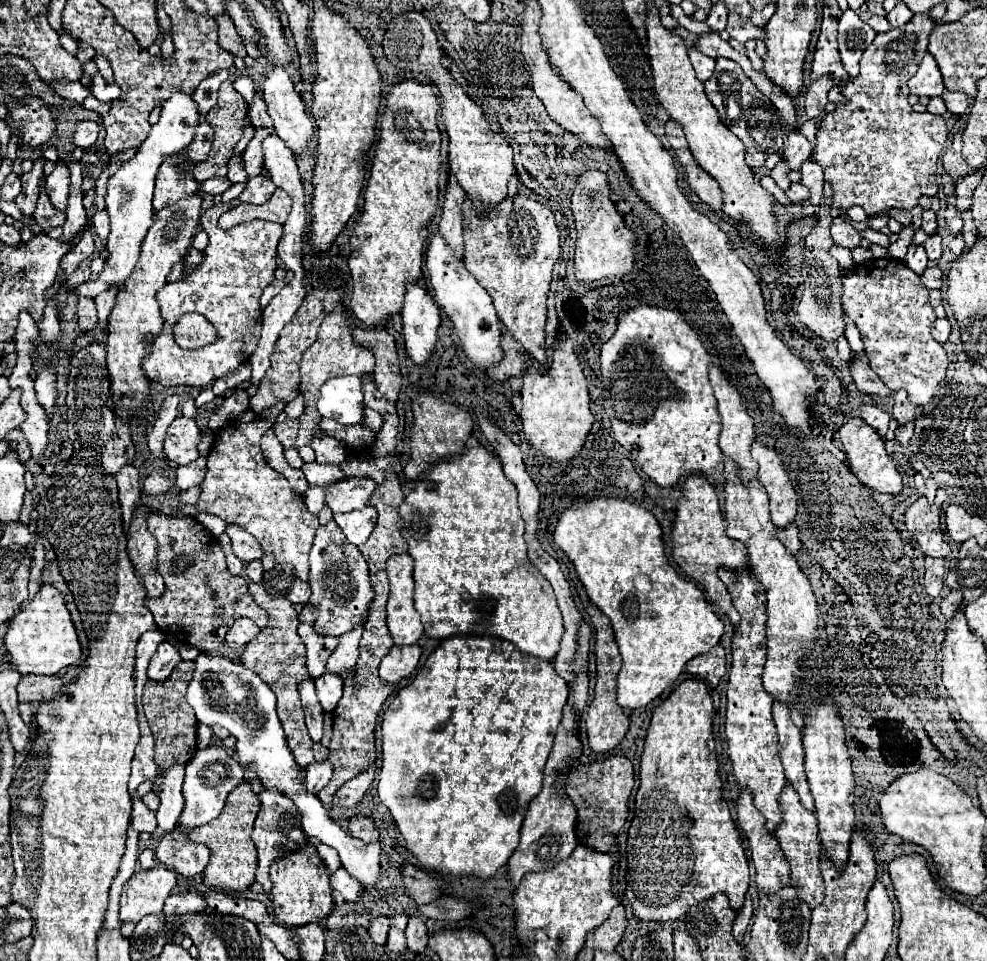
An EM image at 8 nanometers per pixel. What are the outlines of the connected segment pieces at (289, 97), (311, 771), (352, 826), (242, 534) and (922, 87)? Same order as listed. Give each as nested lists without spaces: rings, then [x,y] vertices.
[[[274,69],[262,83],[262,93],[264,93],[264,101],[266,101],[266,109],[268,115],[272,117],[274,123],[274,131],[276,135],[292,149],[294,155],[302,155],[306,153],[306,149],[310,147],[310,141],[314,137],[314,123],[310,119],[310,115],[304,109],[304,101],[300,99],[300,95],[294,89],[294,83],[290,81],[286,69]]]
[[[330,761],[308,765],[308,769],[306,769],[306,789],[316,795],[322,787],[326,787],[330,777],[332,777],[332,765],[330,765]]]
[[[354,815],[350,821],[348,821],[348,831],[352,837],[356,839],[362,839],[366,843],[372,843],[372,841],[378,841],[378,831],[376,831],[376,825],[370,817],[364,817],[364,815]]]
[[[230,523],[230,525],[226,525],[226,533],[232,539],[232,549],[234,549],[238,559],[250,563],[250,561],[260,559],[264,555],[260,545],[258,545],[258,541],[242,525]]]
[[[926,53],[926,57],[922,59],[916,75],[908,81],[908,87],[910,87],[910,93],[918,95],[918,97],[920,95],[926,95],[926,97],[942,95],[942,91],[944,91],[942,75],[930,53]]]

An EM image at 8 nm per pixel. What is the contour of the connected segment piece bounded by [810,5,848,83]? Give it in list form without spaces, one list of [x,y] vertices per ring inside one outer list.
[[[824,5],[822,9],[822,27],[820,27],[820,35],[818,35],[818,45],[816,45],[816,53],[814,53],[814,61],[812,61],[812,73],[810,79],[818,79],[822,75],[832,77],[836,83],[838,81],[846,81],[848,73],[840,61],[840,53],[838,53],[838,45],[836,45],[836,35],[838,35],[838,19],[830,15],[830,7]]]

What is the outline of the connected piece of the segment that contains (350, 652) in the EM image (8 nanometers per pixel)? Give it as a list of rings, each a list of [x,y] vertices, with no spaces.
[[[362,625],[354,627],[352,631],[344,633],[338,637],[338,647],[334,649],[334,653],[328,659],[326,669],[332,673],[342,673],[342,671],[350,671],[356,665],[358,659],[358,643],[362,637]]]

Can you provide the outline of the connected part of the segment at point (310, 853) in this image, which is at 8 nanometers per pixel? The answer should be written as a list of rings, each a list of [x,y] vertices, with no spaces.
[[[312,843],[302,847],[300,851],[288,855],[286,859],[274,861],[270,867],[270,879],[272,879],[272,903],[274,903],[274,915],[278,923],[286,927],[302,927],[308,923],[320,923],[328,917],[332,909],[332,889],[330,889],[330,877],[328,869],[318,857],[318,851]]]

